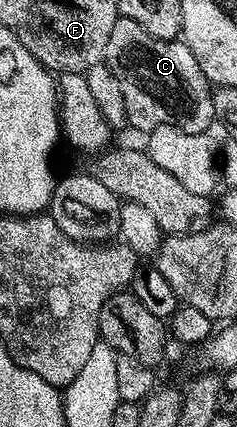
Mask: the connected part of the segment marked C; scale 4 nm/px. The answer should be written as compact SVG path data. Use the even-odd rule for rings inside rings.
M118 16L115 27L111 27L111 39L107 39L103 64L111 67L115 79L119 79L123 103L127 103L128 124L142 129L142 134L148 135L163 124L187 133L210 132L209 124L215 121L213 89L184 40L155 39L139 23Z

